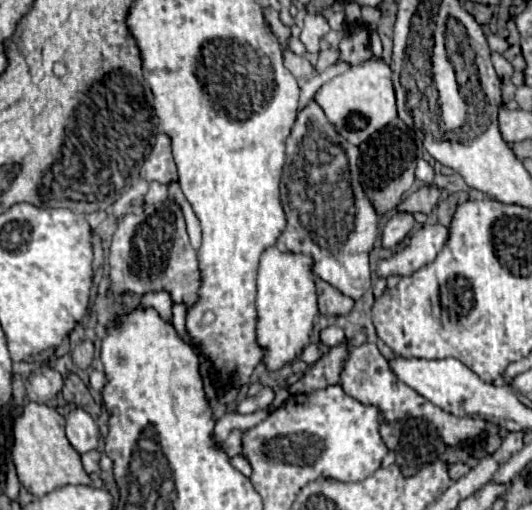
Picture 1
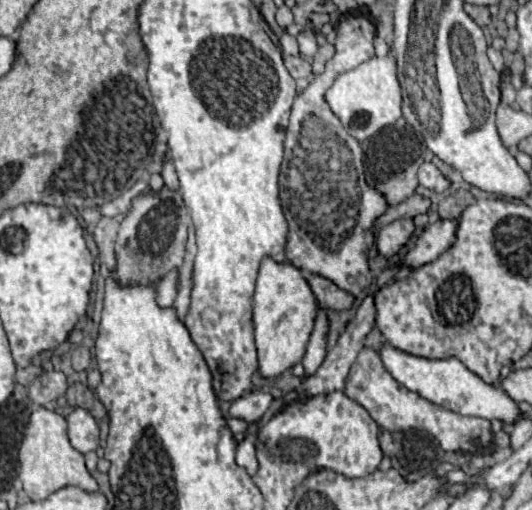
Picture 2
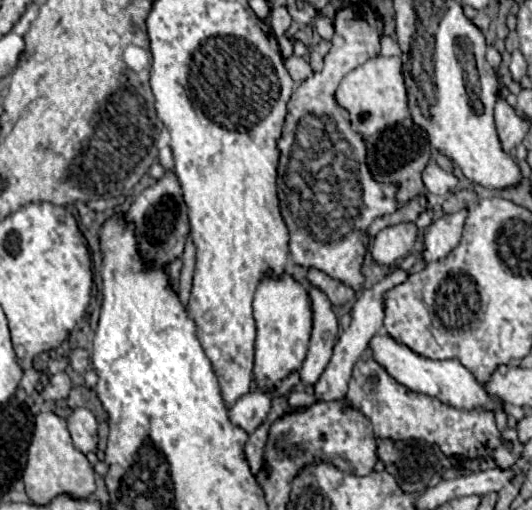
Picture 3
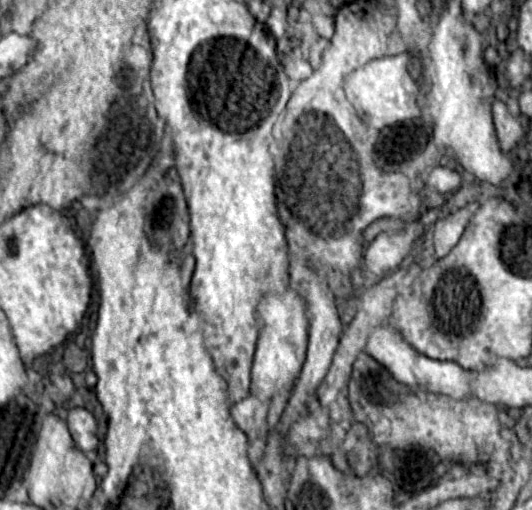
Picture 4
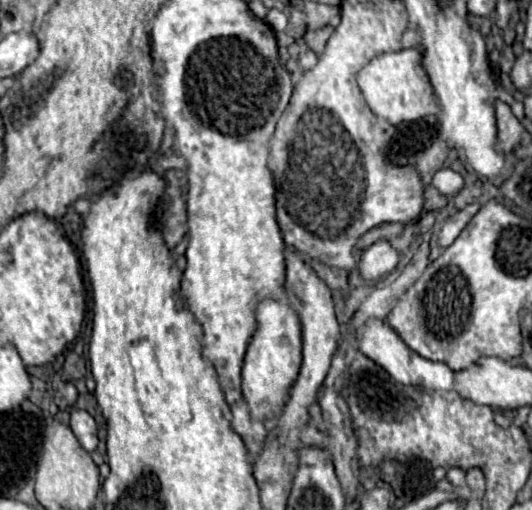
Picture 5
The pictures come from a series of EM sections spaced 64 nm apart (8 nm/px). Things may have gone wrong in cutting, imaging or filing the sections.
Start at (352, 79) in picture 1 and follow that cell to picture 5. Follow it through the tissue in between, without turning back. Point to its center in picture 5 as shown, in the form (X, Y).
(396, 87)

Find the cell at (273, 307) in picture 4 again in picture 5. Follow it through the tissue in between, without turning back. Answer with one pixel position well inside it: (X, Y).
(273, 361)

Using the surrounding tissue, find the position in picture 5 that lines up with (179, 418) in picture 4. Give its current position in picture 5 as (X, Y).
(174, 420)

